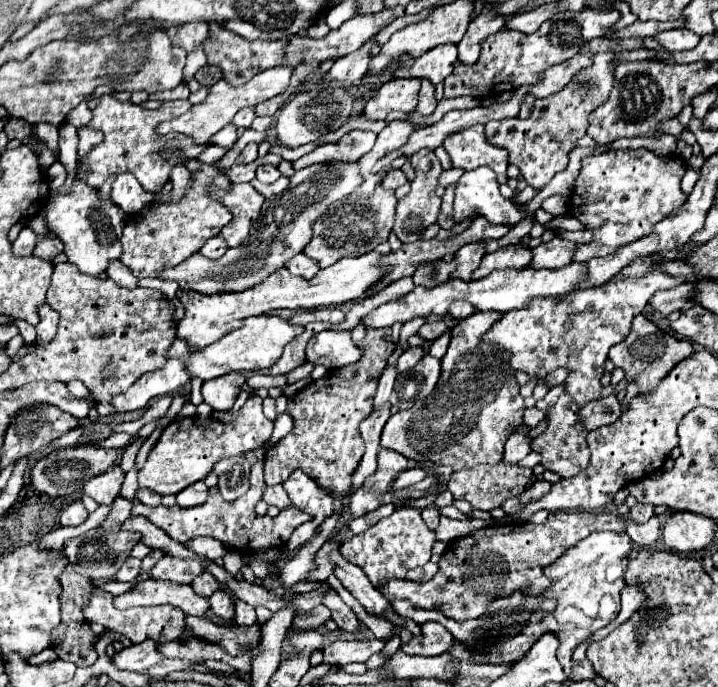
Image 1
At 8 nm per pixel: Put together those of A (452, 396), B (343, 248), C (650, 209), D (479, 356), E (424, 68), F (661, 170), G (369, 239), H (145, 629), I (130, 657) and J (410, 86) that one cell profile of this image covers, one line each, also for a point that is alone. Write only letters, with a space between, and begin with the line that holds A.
A D
B G
C F
E
H
I
J

